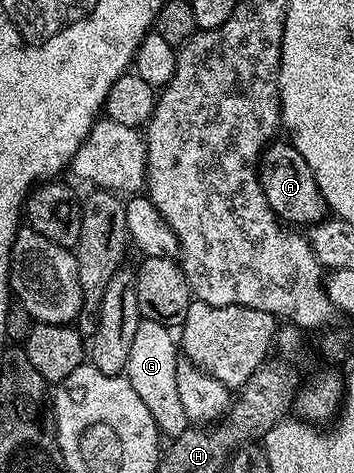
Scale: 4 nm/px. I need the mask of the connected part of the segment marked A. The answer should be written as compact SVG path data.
M272 141L267 149L259 155L257 173L263 195L280 223L290 224L295 228L303 228L299 226L310 228L316 222L324 221L328 217L327 205L317 188L317 182L313 180L311 169L305 164L305 158L301 156L301 152L297 152L297 148L291 145L290 141L279 141Z

